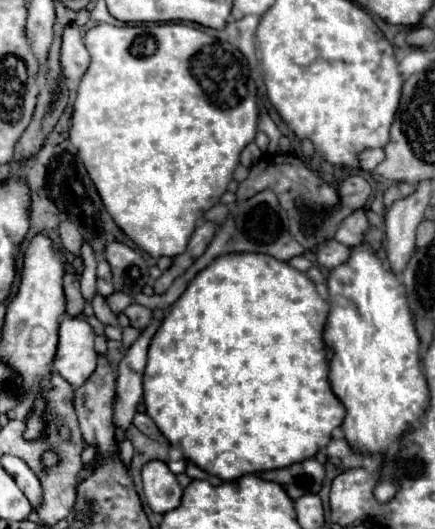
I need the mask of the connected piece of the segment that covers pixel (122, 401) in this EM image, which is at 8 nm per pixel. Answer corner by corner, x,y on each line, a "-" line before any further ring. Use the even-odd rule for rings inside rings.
152,318
150,326
142,332
142,336
130,346
126,356
118,366
118,388
114,402
114,444
118,446
126,440
126,430
132,424
136,414
136,406
142,400
142,376
146,366
146,352
152,334
158,330
160,318

